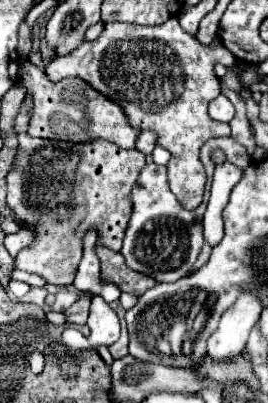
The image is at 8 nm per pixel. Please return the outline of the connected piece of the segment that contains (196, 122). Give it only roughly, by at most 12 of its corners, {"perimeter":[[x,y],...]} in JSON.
{"perimeter":[[172,17],[106,23],[46,65],[80,77],[172,153],[170,189],[202,203],[200,147],[230,137],[206,47]]}

